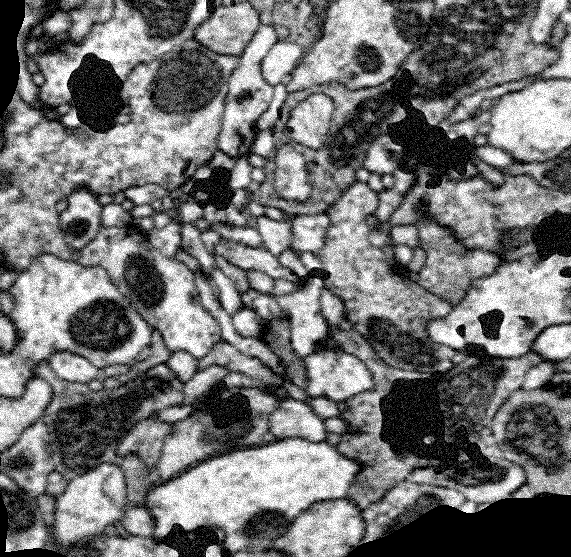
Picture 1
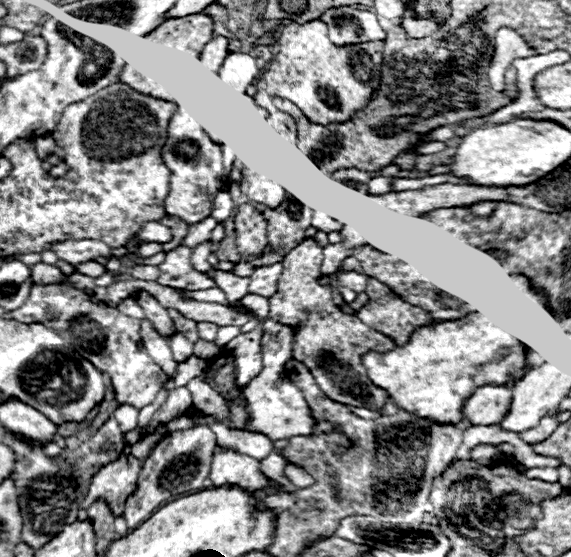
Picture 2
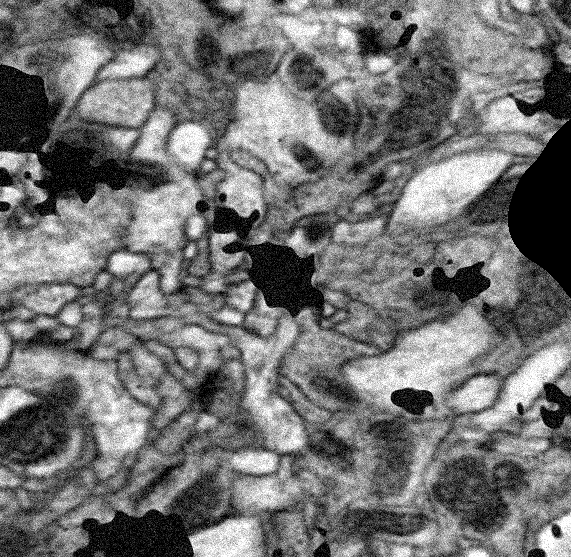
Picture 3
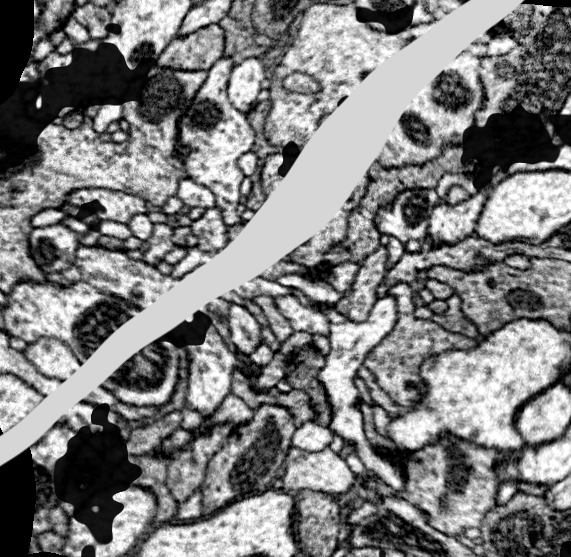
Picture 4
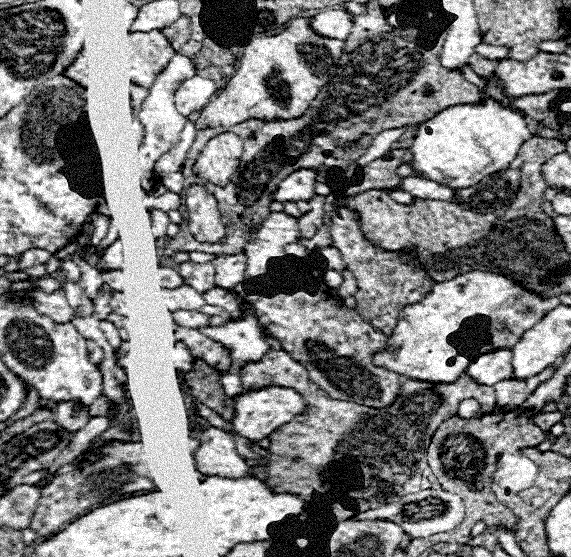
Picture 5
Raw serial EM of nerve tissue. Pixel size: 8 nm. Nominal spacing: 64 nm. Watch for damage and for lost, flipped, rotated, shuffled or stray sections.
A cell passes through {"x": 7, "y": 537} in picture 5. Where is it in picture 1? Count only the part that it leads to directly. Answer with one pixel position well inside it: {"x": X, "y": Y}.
{"x": 137, "y": 478}

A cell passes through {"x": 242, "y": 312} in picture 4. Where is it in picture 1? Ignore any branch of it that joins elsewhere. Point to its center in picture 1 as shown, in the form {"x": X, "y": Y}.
{"x": 191, "y": 238}

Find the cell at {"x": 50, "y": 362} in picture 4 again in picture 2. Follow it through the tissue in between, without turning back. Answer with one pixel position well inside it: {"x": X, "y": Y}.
{"x": 22, "y": 421}

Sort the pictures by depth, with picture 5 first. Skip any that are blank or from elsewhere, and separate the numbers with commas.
5, 1, 2, 3, 4

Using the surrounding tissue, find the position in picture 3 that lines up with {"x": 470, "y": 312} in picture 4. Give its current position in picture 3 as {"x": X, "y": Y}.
{"x": 377, "y": 322}

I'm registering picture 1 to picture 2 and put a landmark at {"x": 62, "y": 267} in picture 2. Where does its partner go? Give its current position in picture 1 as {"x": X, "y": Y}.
{"x": 126, "y": 210}

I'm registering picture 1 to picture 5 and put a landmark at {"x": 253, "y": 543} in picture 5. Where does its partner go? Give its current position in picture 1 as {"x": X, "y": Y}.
{"x": 327, "y": 499}

